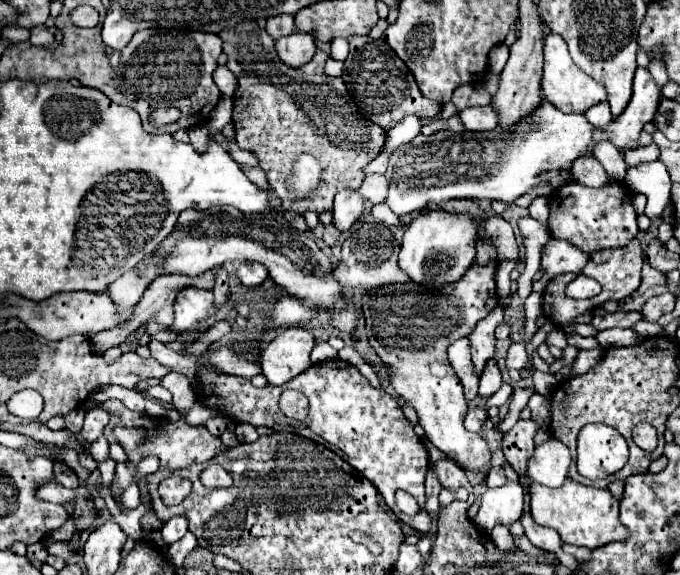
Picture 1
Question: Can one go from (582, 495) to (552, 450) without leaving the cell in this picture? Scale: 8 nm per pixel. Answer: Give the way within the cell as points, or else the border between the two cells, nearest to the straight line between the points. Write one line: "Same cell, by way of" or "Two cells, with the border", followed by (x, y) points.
Two cells, with the border (531, 481), (543, 484), (544, 486), (549, 486), (550, 488), (560, 488), (560, 486), (564, 484), (566, 478), (568, 477)

